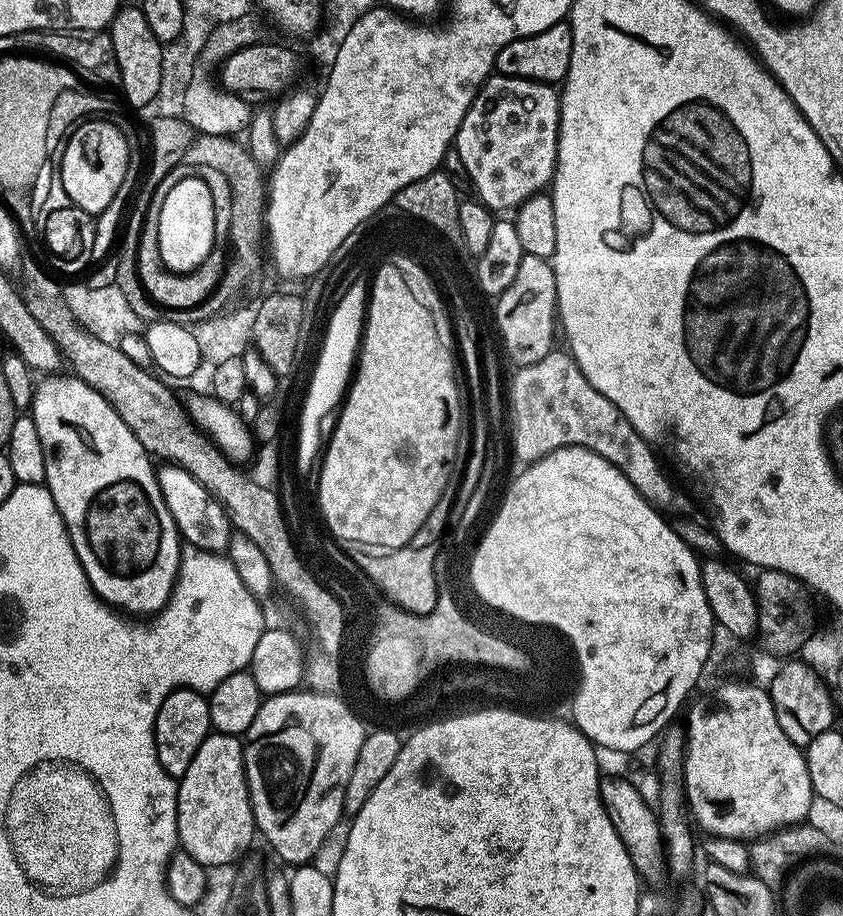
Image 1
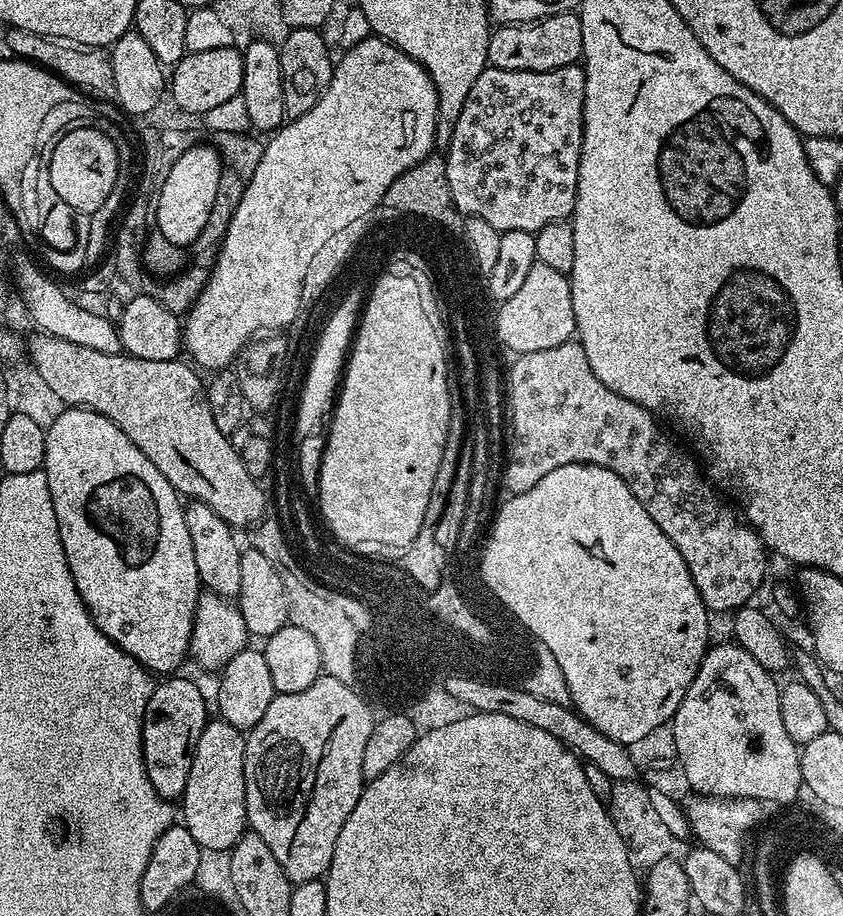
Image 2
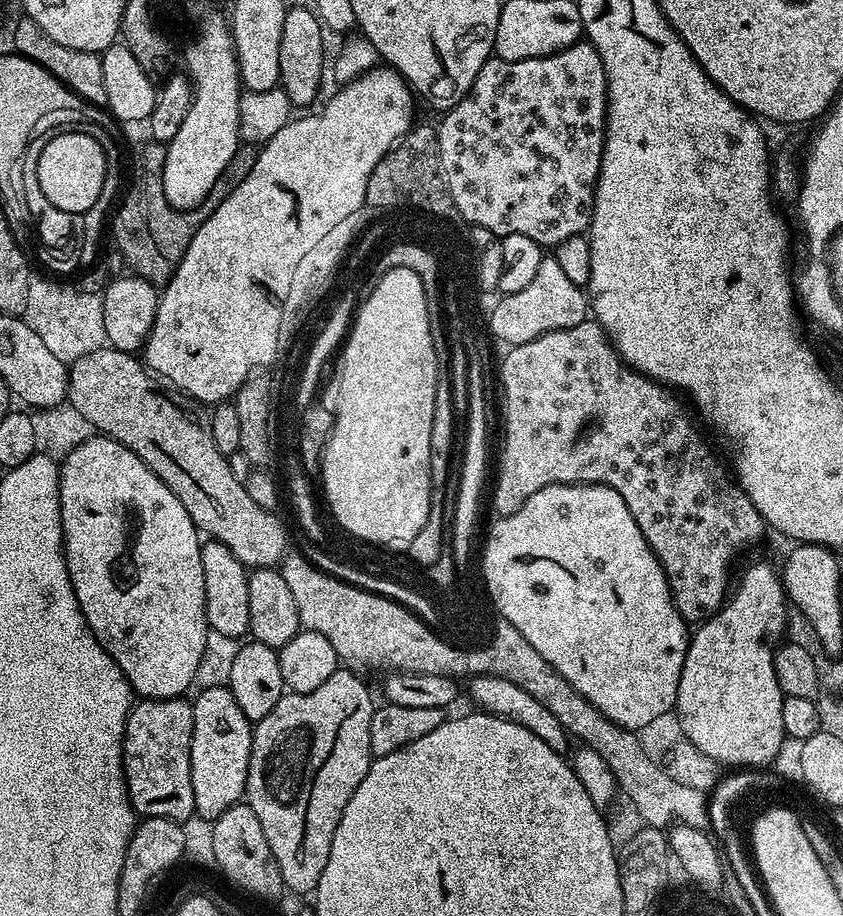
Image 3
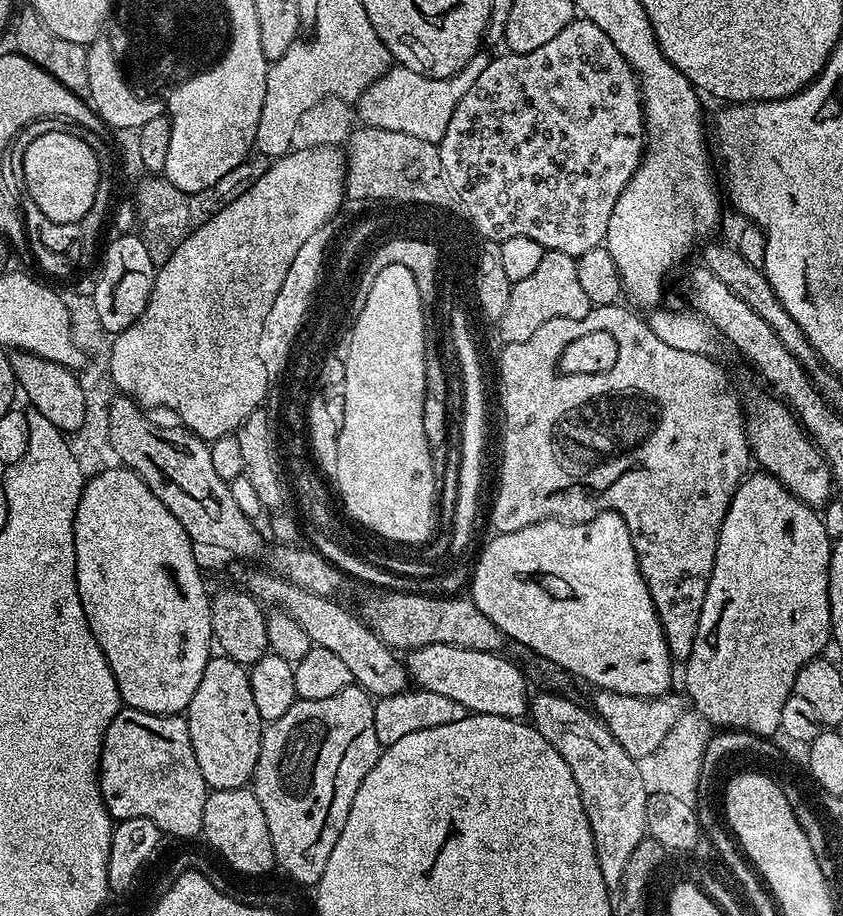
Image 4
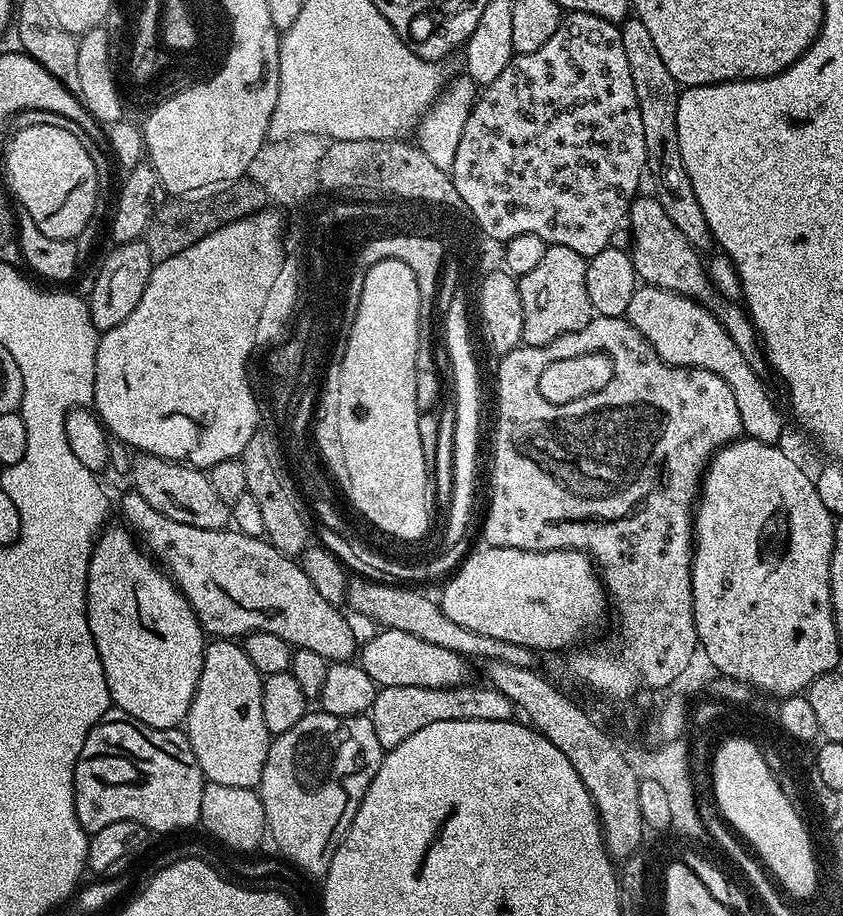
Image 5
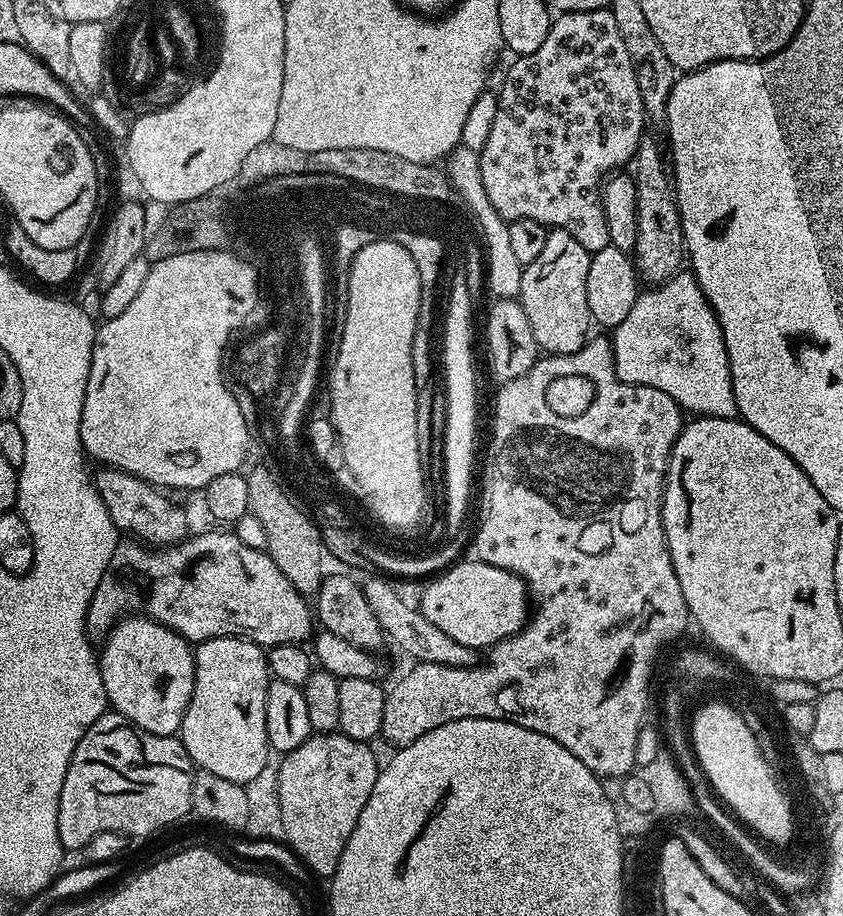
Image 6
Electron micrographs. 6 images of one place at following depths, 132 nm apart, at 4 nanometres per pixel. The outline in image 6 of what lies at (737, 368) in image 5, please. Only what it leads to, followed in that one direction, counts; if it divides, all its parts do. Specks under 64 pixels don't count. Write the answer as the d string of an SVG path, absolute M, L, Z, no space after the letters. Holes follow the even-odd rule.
M681 270L667 283L649 287L646 291L649 292L641 291L639 295L637 295L636 301L634 302L634 310L630 310L630 314L626 314L626 322L622 322L616 327L610 336L612 342L612 357L616 359L616 373L618 374L618 378L627 384L654 386L654 390L662 390L666 394L670 394L670 398L674 398L674 402L680 405L685 413L695 414L697 417L721 416L727 420L733 419L733 417L737 415L737 410L734 400L734 386L730 378L730 362L726 354L726 342L724 341L720 323L716 317L716 311L712 309L712 303L705 298L704 291L700 289L695 276L692 275L691 271Z

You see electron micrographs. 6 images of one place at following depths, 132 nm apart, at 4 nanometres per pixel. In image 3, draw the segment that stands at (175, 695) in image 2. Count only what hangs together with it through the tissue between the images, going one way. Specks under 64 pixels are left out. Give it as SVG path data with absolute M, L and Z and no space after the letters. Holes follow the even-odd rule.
M187 699L133 703L124 727L124 781L132 809L141 817L183 822L194 815L194 782L190 778L193 734L194 714Z

